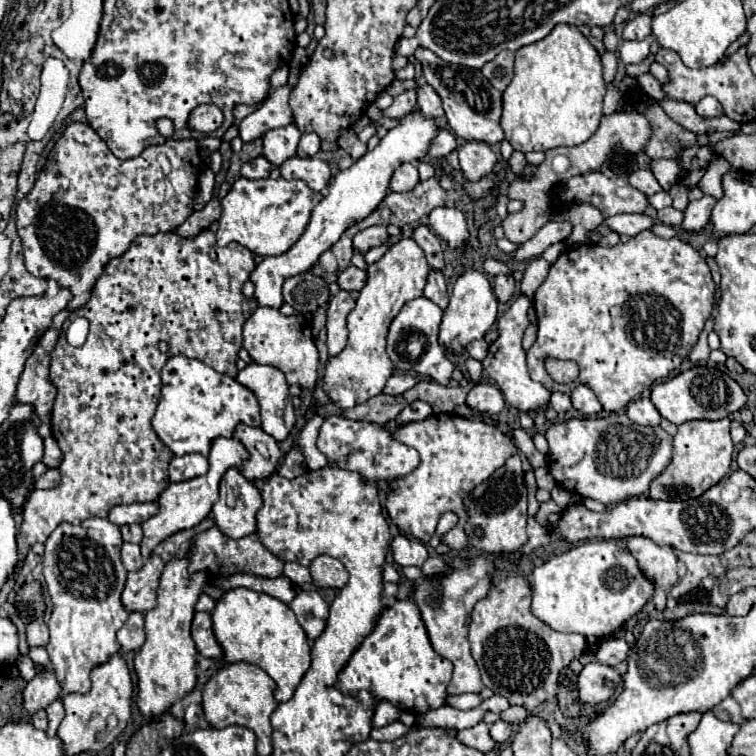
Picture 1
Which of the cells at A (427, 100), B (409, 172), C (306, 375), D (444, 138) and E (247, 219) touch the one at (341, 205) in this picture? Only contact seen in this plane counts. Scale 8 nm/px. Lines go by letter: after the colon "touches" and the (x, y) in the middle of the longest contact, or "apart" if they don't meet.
A: touches (426, 115)
B: touches (398, 168)
C: touches (269, 306)
D: touches (432, 140)
E: touches (301, 234)

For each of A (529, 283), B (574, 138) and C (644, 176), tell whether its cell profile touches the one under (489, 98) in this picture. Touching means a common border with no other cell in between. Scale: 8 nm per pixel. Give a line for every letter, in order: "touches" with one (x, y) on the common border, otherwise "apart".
A: apart
B: touches (501, 115)
C: apart

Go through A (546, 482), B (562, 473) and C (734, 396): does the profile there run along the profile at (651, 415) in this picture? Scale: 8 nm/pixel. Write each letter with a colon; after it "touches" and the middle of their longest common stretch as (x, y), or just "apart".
A: apart
B: touches (638, 424)
C: touches (654, 406)

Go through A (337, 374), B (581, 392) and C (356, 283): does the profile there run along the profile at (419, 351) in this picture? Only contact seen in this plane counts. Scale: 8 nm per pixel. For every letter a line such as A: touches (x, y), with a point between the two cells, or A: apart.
A: touches (390, 325)
B: apart
C: apart

